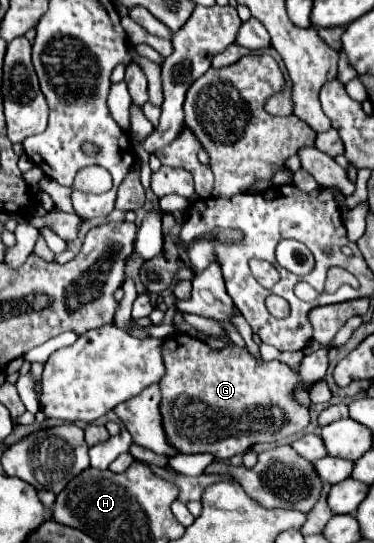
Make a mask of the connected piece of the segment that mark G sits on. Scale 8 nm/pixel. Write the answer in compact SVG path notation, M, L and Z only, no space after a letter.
M171 335L165 339L165 367L167 367L167 375L161 379L159 387L161 387L161 415L163 415L163 425L165 425L165 433L169 437L169 443L179 451L179 453L213 453L217 459L229 459L237 453L245 453L249 451L253 445L257 443L277 443L277 441L283 441L287 437L291 437L293 433L301 433L307 425L309 425L309 407L301 405L295 397L293 397L293 391L299 387L299 385L305 385L307 389L311 389L311 385L315 385L317 381L321 381L327 373L327 351L325 349L319 349L311 355L305 355L301 359L301 365L299 369L291 369L289 365L281 363L281 361L257 361L247 347L237 347L237 345L231 345L227 349L221 349L221 351L215 351L215 349L209 349L203 341L197 341L195 337L189 337L189 335Z

